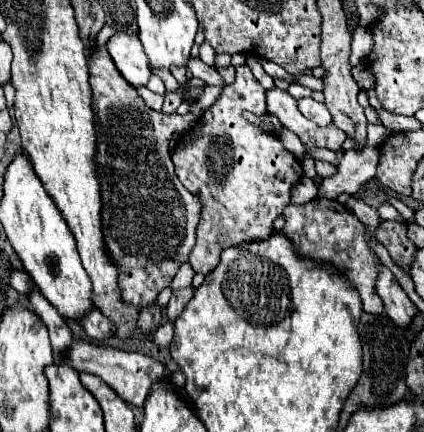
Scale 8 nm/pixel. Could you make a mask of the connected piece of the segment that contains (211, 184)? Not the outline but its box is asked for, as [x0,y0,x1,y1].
[172,66,302,274]

